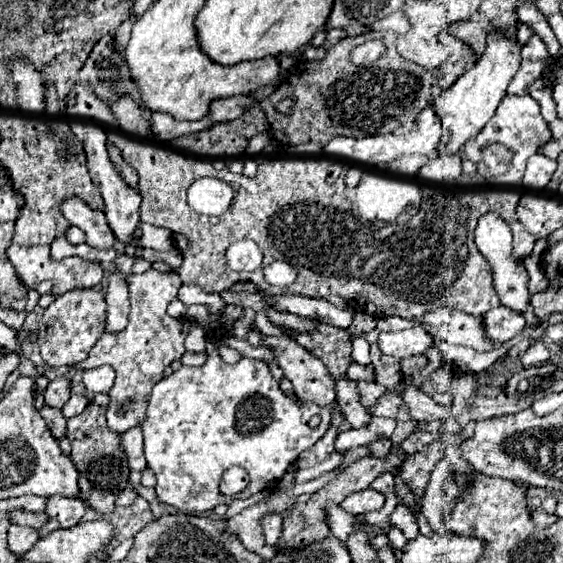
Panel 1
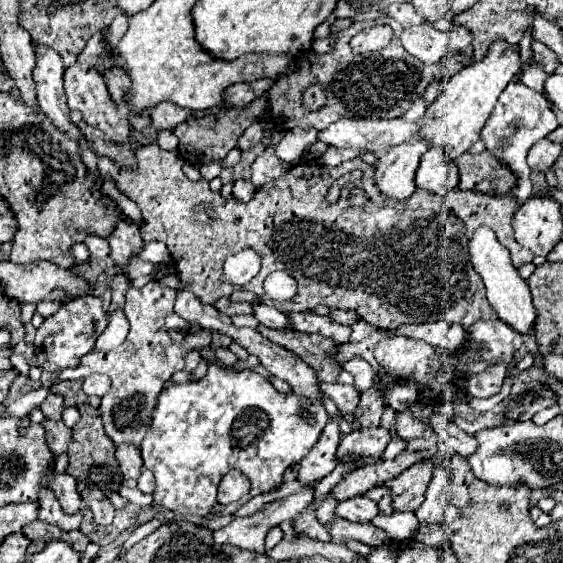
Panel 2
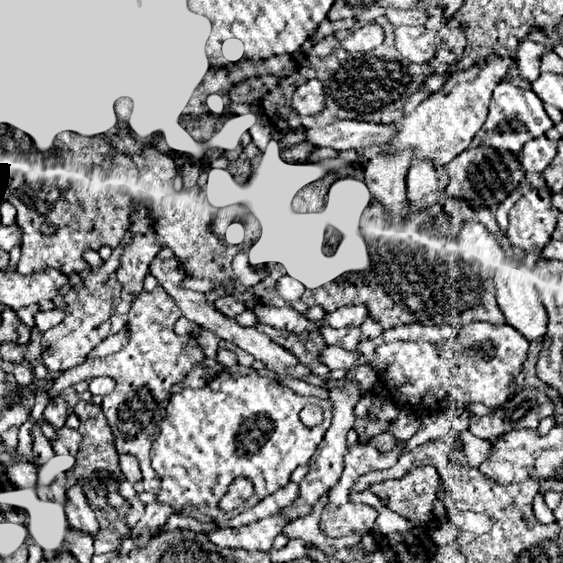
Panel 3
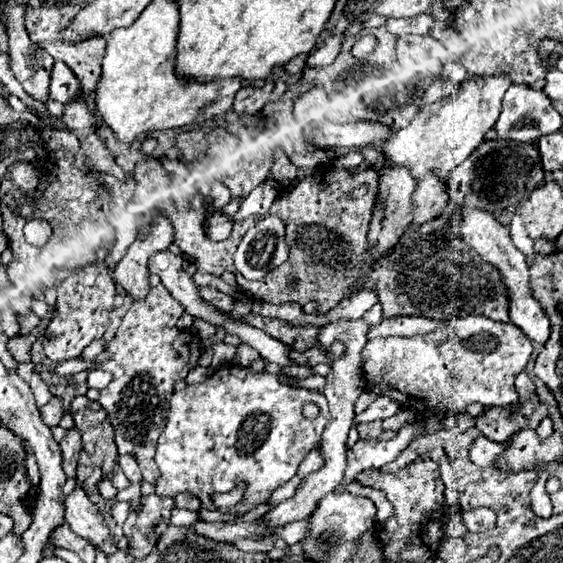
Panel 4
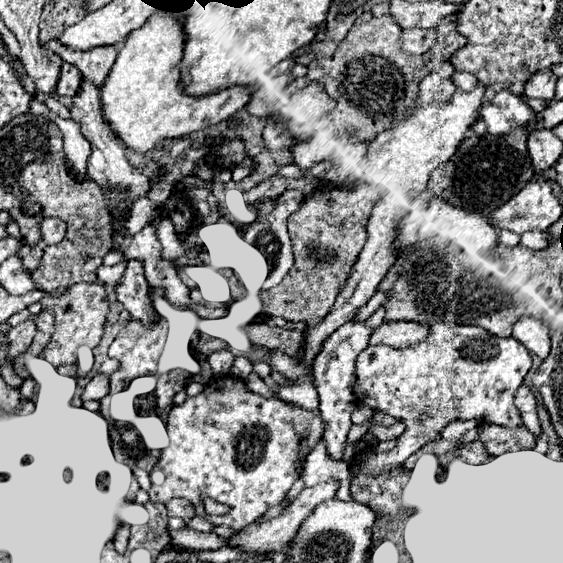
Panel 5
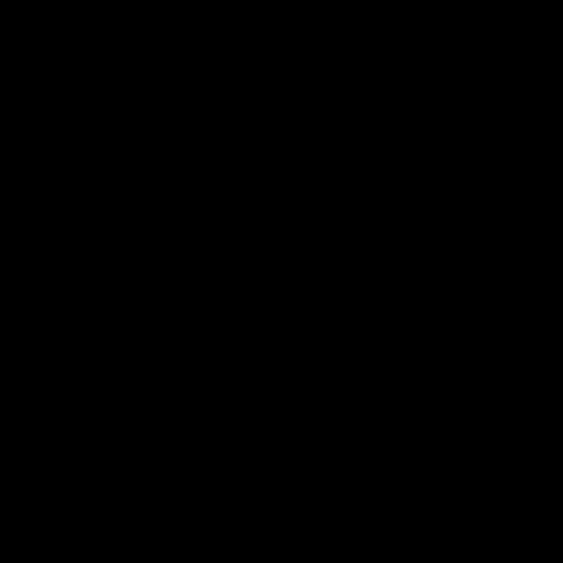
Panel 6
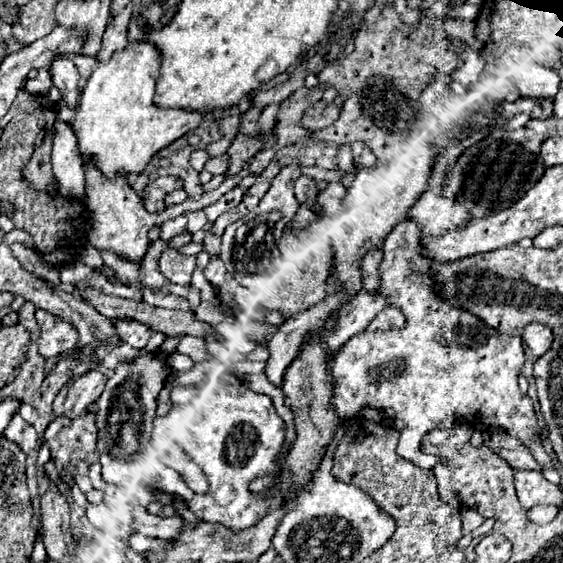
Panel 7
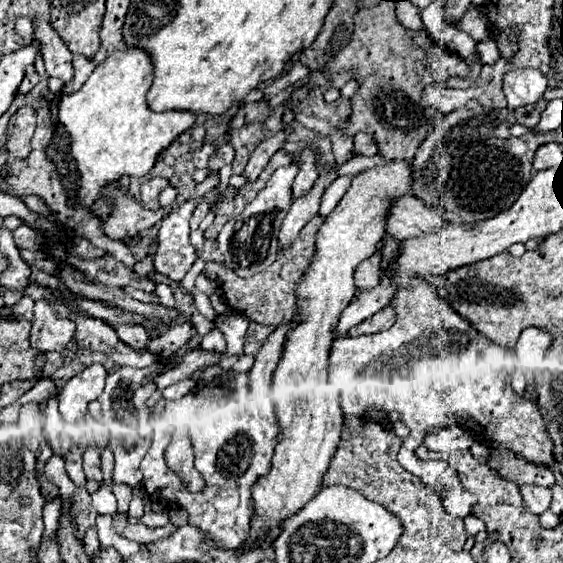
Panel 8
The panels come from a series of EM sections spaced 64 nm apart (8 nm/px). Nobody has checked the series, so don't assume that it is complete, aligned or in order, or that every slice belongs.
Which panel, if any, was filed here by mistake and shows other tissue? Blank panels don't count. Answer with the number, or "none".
none

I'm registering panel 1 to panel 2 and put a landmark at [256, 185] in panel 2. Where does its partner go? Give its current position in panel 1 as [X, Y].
[259, 170]

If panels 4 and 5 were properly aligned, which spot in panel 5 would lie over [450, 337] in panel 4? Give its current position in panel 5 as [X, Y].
[449, 346]

